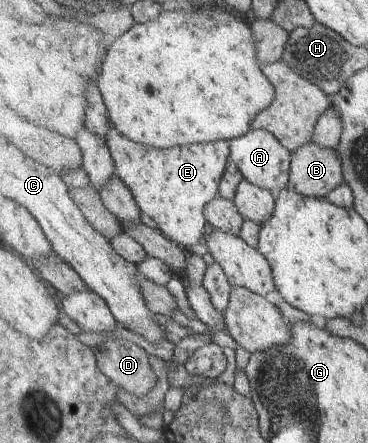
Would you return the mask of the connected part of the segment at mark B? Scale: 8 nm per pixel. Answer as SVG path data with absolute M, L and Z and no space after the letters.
M312 142L293 153L288 188L305 197L328 198L344 183L343 177L337 150Z

